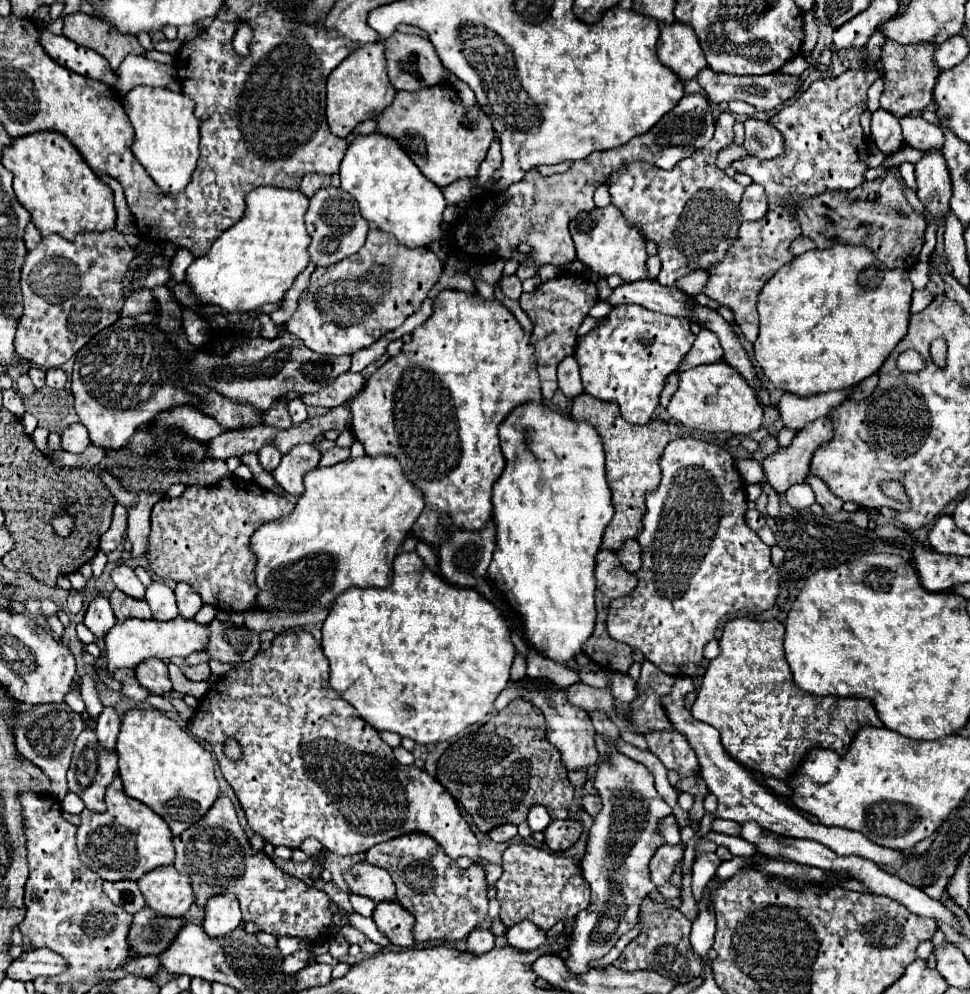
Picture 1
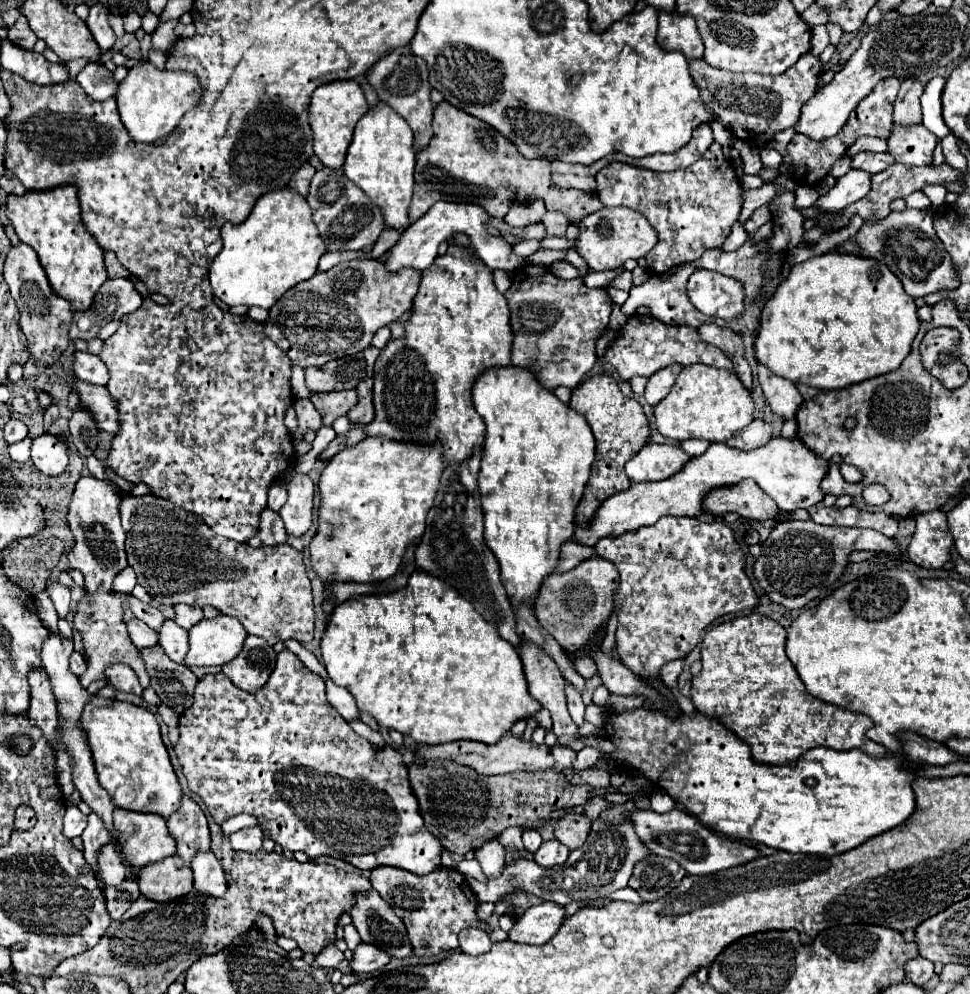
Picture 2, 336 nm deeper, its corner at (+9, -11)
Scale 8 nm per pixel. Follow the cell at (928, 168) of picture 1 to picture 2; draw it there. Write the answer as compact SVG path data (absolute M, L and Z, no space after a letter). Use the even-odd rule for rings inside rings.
M924 125L920 127L894 127L888 139L888 153L906 167L932 165L934 147L938 137Z

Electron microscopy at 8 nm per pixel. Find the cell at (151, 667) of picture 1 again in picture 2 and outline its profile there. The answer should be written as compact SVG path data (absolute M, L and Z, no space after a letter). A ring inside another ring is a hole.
M110 665L106 669L106 679L118 689L118 691L124 691L124 693L134 693L134 695L142 695L142 687L138 683L138 677L136 673L126 667L126 665Z

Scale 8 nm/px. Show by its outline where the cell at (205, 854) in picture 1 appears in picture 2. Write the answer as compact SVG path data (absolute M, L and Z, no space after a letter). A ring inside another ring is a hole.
M184 797L180 809L166 823L176 839L176 857L184 863L192 863L198 851L210 851L208 821L194 799Z

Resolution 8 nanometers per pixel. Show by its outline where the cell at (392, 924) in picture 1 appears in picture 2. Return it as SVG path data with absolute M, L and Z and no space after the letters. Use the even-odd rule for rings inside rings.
M360 943L354 949L354 959L350 963L352 963L354 973L370 973L370 971L382 969L388 961L390 961L390 955L386 955L386 951L370 943Z

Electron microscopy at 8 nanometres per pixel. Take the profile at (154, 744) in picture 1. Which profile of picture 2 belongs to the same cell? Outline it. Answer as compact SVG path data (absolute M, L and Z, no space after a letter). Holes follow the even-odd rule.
M92 697L84 707L82 727L86 727L90 739L98 781L116 807L154 813L164 819L178 811L182 787L170 763L166 745L162 743L160 725L148 709L118 699Z

